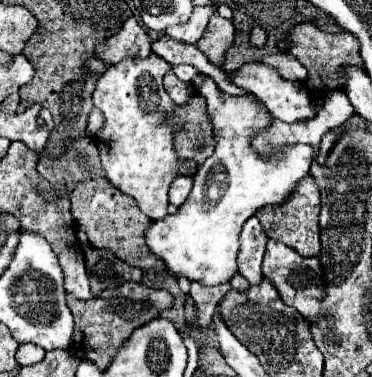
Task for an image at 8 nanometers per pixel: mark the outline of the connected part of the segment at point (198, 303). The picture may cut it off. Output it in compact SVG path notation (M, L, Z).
M192 284L190 298L194 300L194 306L198 312L198 316L196 316L198 328L210 326L216 306L218 306L220 298L224 296L224 292L228 292L228 290L230 290L230 284L220 284L220 286L212 286L212 288L206 288L202 284Z

